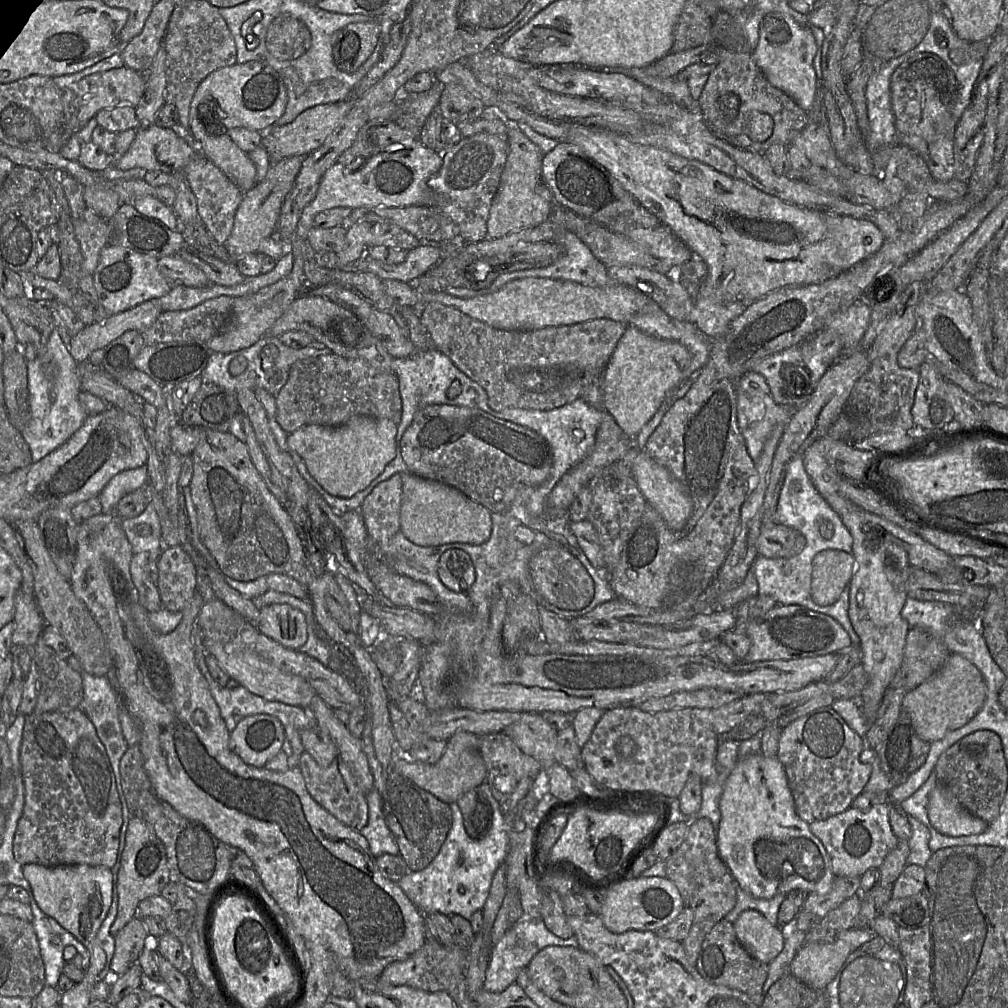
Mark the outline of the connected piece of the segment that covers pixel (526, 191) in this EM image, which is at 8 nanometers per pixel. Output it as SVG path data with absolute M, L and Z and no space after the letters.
M478 116L472 120L460 121L455 125L463 138L481 133L504 138L507 136L508 156L490 208L486 239L501 239L510 234L536 227L547 220L554 207L552 193L542 179L544 154L522 133L517 123L508 117L501 120L500 118L489 119Z

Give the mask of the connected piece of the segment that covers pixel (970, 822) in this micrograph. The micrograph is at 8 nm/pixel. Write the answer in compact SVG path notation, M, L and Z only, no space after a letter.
M938 784L929 795L928 817L937 831L954 837L982 833L990 825L969 813L951 791Z

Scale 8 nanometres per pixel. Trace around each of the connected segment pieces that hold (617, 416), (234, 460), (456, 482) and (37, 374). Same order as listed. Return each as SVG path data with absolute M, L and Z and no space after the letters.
M628 326L604 369L604 410L628 436L637 435L656 413L667 392L685 378L691 360L691 353L679 342L656 338Z
M201 428L200 440L192 453L193 474L188 485L197 513L197 529L201 544L224 576L238 581L252 581L271 573L291 576L306 589L310 571L305 565L303 547L296 527L283 505L268 489L255 467L248 447L231 433Z
M448 404L421 407L401 439L396 438L396 451L399 447L410 473L453 486L492 513L505 513L513 506L524 506L533 492L546 482L553 465L552 449L542 436L477 407Z
M55 327L51 331L45 350L26 364L32 417L20 433L29 446L32 463L36 463L64 444L83 425L88 415L78 399L80 392L78 363L63 343L58 328Z

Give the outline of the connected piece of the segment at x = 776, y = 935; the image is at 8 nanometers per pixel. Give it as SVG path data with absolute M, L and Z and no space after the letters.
M745 910L733 922L736 936L755 959L769 964L782 950L781 927L772 925L760 912Z

